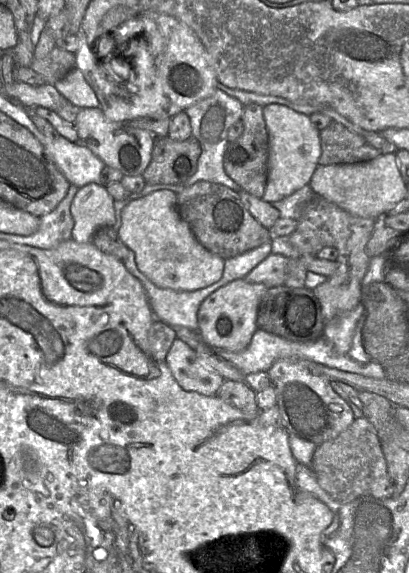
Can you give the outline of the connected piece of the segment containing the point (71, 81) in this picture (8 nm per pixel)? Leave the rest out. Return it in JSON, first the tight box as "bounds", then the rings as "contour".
{"bounds":[54,67,99,108],"contour":[[[74,67],[54,84],[55,89],[78,108],[97,108],[99,101],[82,72]]]}

